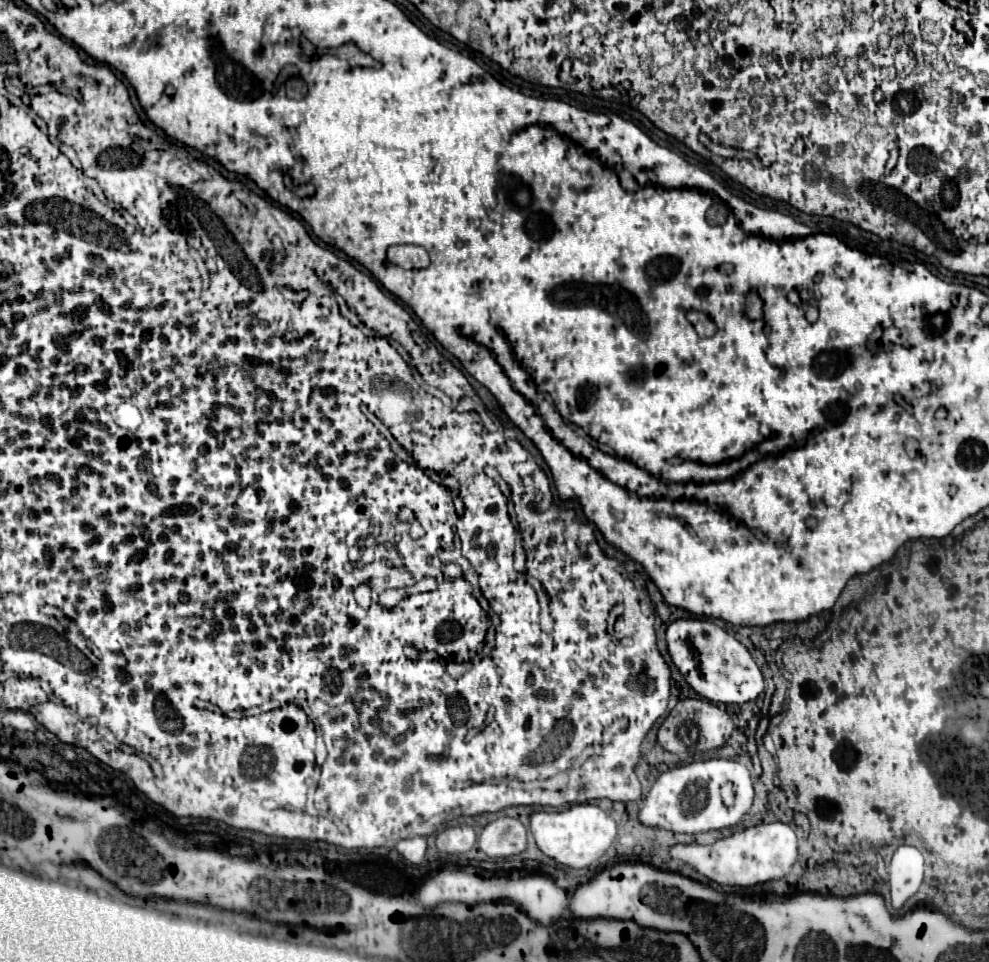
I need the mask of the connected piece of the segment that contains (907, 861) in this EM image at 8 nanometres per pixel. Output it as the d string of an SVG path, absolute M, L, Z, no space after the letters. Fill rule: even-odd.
M902 844L890 864L888 864L888 874L890 874L890 892L892 892L892 906L898 910L904 906L908 898L912 898L924 878L924 856L918 848Z

